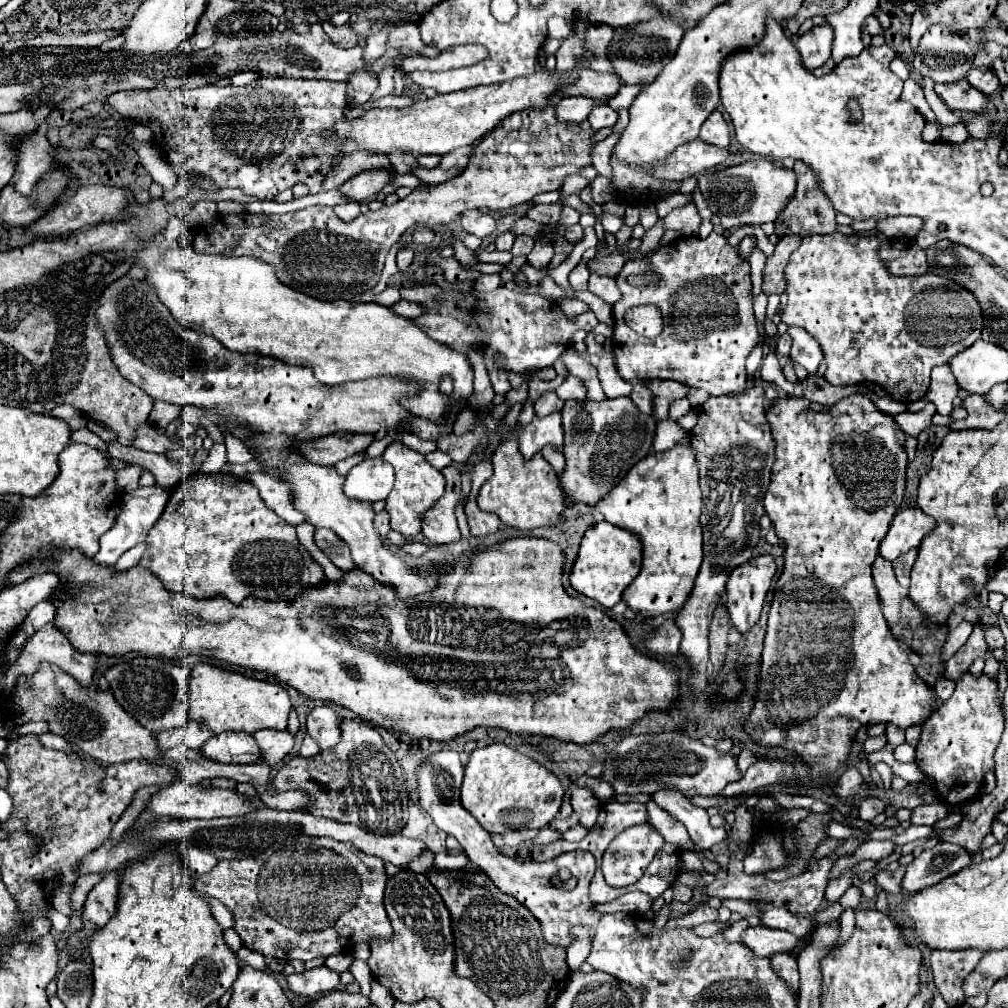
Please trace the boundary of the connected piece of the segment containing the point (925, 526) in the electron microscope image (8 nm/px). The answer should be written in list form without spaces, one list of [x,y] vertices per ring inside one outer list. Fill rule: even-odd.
[[[918,507],[902,509],[894,515],[892,525],[886,537],[880,543],[880,555],[888,561],[898,559],[908,553],[912,547],[918,547],[920,541],[934,529],[934,519],[922,513]]]

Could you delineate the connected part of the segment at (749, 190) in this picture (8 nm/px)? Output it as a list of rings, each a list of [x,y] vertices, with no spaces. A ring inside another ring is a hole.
[[[766,159],[748,161],[736,167],[726,167],[698,177],[698,189],[708,201],[712,213],[720,217],[722,229],[732,229],[744,223],[760,225],[766,221],[776,221],[778,213],[794,197],[794,183],[796,179],[792,169],[778,167]]]

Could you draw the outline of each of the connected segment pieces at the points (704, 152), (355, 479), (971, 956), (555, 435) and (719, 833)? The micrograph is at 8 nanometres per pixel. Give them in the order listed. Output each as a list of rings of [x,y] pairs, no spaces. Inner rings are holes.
[[[694,139],[678,151],[674,151],[664,163],[658,163],[654,167],[654,177],[658,179],[674,179],[674,181],[684,181],[688,177],[700,175],[728,159],[730,151],[722,147],[712,147],[710,143],[702,139]]]
[[[364,459],[362,463],[354,465],[346,475],[344,495],[356,501],[382,501],[392,491],[394,483],[394,469],[378,459]]]
[[[978,949],[964,951],[932,951],[930,969],[938,991],[950,1007],[960,1007],[964,1003],[962,981],[976,967],[984,953]],[[960,1001],[960,1003],[958,1003]]]
[[[552,413],[548,417],[534,417],[530,425],[518,431],[520,453],[530,459],[534,453],[542,451],[544,445],[556,445],[562,449],[562,417],[560,413]]]
[[[666,787],[662,791],[656,791],[652,799],[670,815],[674,815],[690,833],[692,841],[698,843],[700,851],[708,851],[714,843],[720,843],[726,837],[724,827],[710,827],[708,823],[708,813],[704,807],[698,807],[690,803],[682,791]]]

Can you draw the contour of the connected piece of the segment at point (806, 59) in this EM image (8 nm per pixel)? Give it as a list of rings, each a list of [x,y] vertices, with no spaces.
[[[828,23],[812,27],[808,33],[800,35],[796,47],[802,55],[802,65],[808,71],[822,67],[830,59],[830,43],[832,43],[832,27]]]

